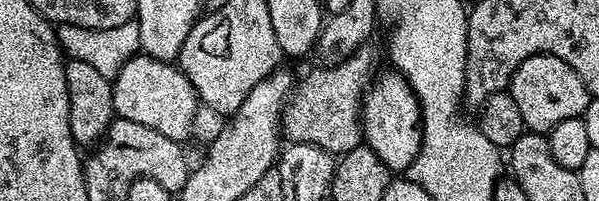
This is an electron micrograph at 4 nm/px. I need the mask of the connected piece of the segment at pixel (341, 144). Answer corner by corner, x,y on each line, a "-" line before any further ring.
372,45
361,47
347,61
337,67
324,66
321,71
313,71
305,80
298,82
293,94
285,100
283,112
283,135
286,140
294,143
314,143
319,149
327,149
335,157
346,155
351,149
362,146
362,98
377,67
377,51

